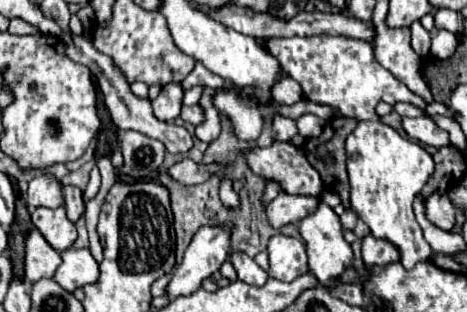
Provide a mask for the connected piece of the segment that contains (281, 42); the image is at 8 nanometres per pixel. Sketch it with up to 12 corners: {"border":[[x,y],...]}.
{"border":[[343,35],[265,41],[309,101],[357,119],[351,207],[405,269],[433,255],[415,195],[435,163],[375,105],[425,101]]}

